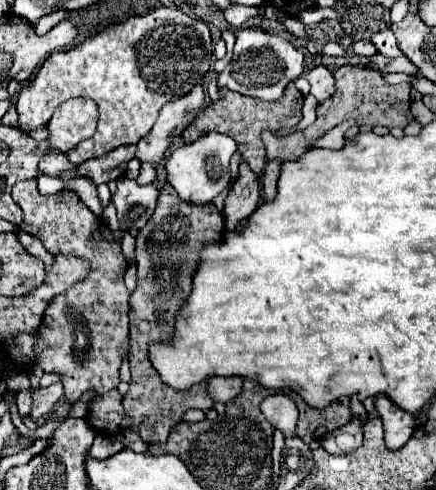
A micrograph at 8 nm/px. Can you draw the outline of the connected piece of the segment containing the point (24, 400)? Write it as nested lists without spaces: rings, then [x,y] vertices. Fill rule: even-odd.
[[[20,390],[16,394],[16,404],[18,404],[18,410],[22,416],[26,416],[30,412],[30,406],[32,406],[32,396],[30,396],[30,390]]]

